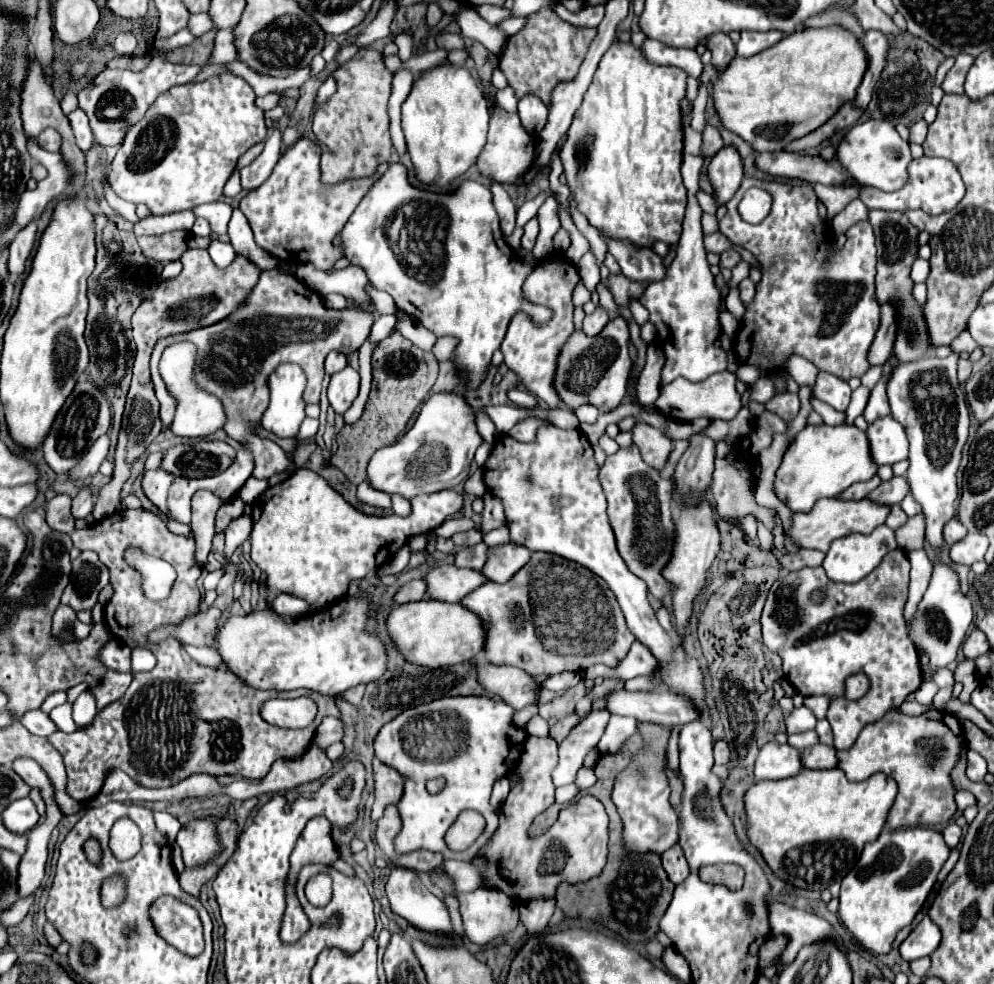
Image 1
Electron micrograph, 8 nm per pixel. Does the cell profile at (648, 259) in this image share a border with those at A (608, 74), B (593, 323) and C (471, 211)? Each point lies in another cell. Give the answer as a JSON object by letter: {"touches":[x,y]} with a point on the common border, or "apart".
{"A":{"touches":[629,242]},"B":"apart","C":"apart"}

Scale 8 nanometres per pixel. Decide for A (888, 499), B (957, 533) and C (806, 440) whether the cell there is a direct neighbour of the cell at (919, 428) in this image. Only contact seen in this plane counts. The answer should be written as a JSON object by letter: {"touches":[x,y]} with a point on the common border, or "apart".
{"A":{"touches":[908,484]},"B":{"touches":[943,527]},"C":"apart"}

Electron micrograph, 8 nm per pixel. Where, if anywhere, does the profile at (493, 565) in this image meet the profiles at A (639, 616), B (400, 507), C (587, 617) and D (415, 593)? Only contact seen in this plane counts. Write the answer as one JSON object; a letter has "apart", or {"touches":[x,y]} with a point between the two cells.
{"A":{"touches":[522,545]},"B":"apart","C":{"touches":[513,575]},"D":"apart"}

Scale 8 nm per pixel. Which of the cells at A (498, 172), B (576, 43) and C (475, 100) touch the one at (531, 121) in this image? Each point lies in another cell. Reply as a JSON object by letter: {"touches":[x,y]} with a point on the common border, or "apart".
{"A":{"touches":[523,125]},"B":{"touches":[537,98]},"C":"apart"}

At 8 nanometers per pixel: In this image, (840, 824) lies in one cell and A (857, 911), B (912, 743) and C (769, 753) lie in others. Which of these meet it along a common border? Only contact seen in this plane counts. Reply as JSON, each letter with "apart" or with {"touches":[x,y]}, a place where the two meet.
{"A":{"touches":[860,853]},"B":{"touches":[867,779]},"C":{"touches":[781,778]}}

